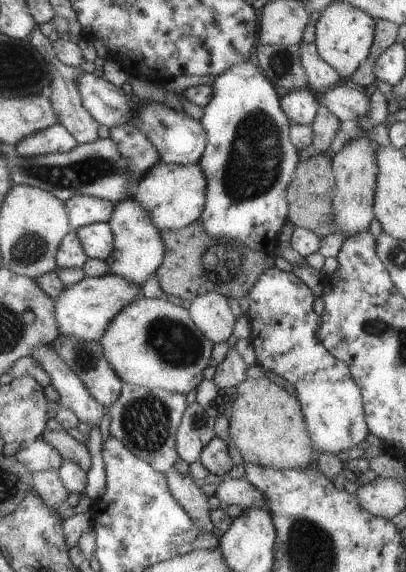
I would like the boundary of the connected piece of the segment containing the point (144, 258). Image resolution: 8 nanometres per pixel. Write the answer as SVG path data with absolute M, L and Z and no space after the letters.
M133 197L115 204L108 223L114 236L114 250L105 260L110 266L110 274L122 276L132 284L142 287L163 262L166 246L160 236L161 231L152 222L150 214Z

